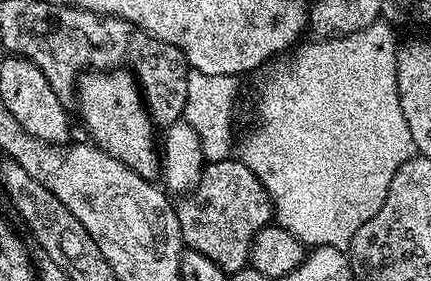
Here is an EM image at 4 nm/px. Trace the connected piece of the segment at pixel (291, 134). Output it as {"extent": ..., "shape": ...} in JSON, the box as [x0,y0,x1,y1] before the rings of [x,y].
{"extent":[238,22,414,249],"shape":[[[377,22],[368,28],[351,32],[348,36],[316,38],[313,39],[313,44],[301,43],[287,57],[289,60],[285,64],[278,65],[265,78],[264,85],[261,86],[260,93],[256,96],[256,125],[245,134],[241,144],[239,141],[238,159],[246,166],[250,166],[254,178],[258,178],[258,182],[262,182],[262,186],[266,188],[266,194],[272,199],[275,223],[290,230],[290,234],[294,234],[294,238],[298,238],[305,246],[312,248],[334,246],[347,249],[358,226],[362,226],[362,222],[370,222],[370,218],[378,214],[382,202],[386,202],[386,194],[390,190],[390,182],[396,171],[414,155],[410,126],[406,126],[406,114],[402,114],[402,102],[398,98],[398,74],[396,73],[398,39],[396,40],[392,32],[395,32],[393,25],[387,22]]]}

